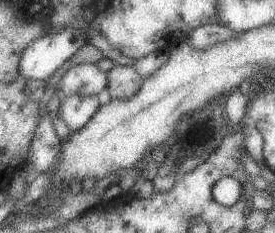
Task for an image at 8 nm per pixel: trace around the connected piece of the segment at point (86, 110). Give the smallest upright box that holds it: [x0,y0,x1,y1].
[57,95,100,131]

